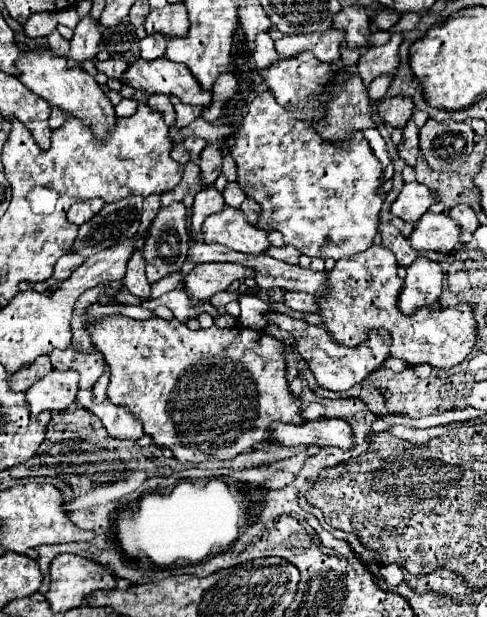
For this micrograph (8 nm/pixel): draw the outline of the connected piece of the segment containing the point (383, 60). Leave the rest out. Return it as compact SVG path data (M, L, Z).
M393 33L389 43L383 45L383 47L367 47L357 63L357 71L365 83L365 87L369 87L369 83L373 79L377 79L379 75L385 75L385 73L393 73L397 63L399 63L399 57L397 57L397 49L401 45L403 37L401 33Z

